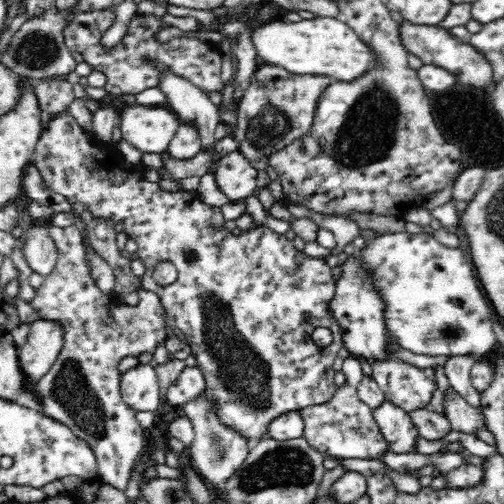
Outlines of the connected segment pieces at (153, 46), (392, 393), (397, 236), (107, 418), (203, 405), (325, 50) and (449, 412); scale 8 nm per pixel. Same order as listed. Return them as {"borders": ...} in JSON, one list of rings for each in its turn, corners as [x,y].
{"borders":[[[[114,8],[106,10],[86,10],[78,12],[67,23],[62,35],[64,45],[70,52],[80,52],[84,62],[92,66],[92,70],[104,73],[106,86],[104,89],[110,96],[137,95],[148,88],[162,86],[162,74],[176,74],[179,78],[186,78],[203,92],[222,92],[225,83],[222,82],[222,54],[218,44],[206,44],[196,38],[182,36],[172,38],[168,42],[158,42],[154,36],[166,28],[161,16],[157,14],[144,14],[136,10],[128,31],[122,40],[114,47],[102,46],[102,34],[108,30],[116,20]]],[[[398,359],[374,361],[371,365],[386,401],[406,411],[431,409],[432,394],[438,390],[433,367],[421,370]]],[[[378,233],[377,238],[366,240],[366,248],[353,256],[358,259],[358,267],[364,271],[366,279],[372,283],[374,293],[384,301],[384,325],[386,333],[402,348],[414,354],[428,357],[458,357],[471,355],[486,358],[486,353],[494,349],[497,339],[492,331],[490,305],[478,288],[473,262],[458,248],[440,244],[433,235],[398,233]]],[[[53,225],[50,227],[58,258],[54,270],[45,276],[42,286],[35,289],[35,297],[31,304],[40,319],[56,321],[58,326],[62,327],[62,348],[50,370],[32,386],[32,398],[42,406],[46,416],[68,425],[78,438],[90,445],[97,458],[100,480],[125,491],[130,477],[134,474],[134,468],[139,466],[138,460],[146,445],[146,430],[136,421],[136,411],[122,400],[119,385],[122,372],[119,370],[119,364],[130,356],[138,357],[144,352],[153,354],[158,344],[169,338],[166,334],[167,312],[159,296],[143,288],[139,291],[138,305],[130,306],[123,300],[122,304],[112,304],[110,296],[102,294],[103,290],[98,288],[96,281],[91,277],[84,259],[84,246],[80,234],[74,225],[68,228]]],[[[200,392],[192,396],[188,402],[184,402],[182,410],[194,429],[194,438],[189,446],[190,464],[196,466],[197,474],[201,475],[208,484],[221,486],[242,466],[252,444],[247,436],[236,432],[231,426],[226,426],[222,422],[215,410],[215,402],[205,392]]],[[[317,16],[309,20],[302,19],[299,22],[283,22],[282,18],[260,22],[258,28],[250,31],[250,39],[260,60],[282,66],[291,74],[328,75],[336,81],[351,82],[362,77],[364,70],[368,70],[368,66],[374,64],[374,51],[362,42],[362,39],[344,21],[331,16]]],[[[452,387],[443,394],[444,416],[450,421],[452,430],[461,433],[474,434],[484,429],[485,417],[480,409],[472,409],[470,405]]]]}

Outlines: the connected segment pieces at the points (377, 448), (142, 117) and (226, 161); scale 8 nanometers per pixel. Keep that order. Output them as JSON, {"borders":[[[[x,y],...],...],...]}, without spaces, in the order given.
{"borders":[[[[349,357],[343,362],[342,373],[347,376],[344,386],[339,386],[334,396],[328,402],[298,408],[298,413],[304,421],[302,436],[308,444],[318,452],[335,456],[336,458],[362,458],[374,460],[382,452],[388,450],[386,439],[380,433],[372,414],[372,408],[358,396],[358,382],[362,380],[362,361],[356,357]]],[[[115,104],[113,109],[120,118],[122,140],[144,153],[161,154],[181,126],[177,116],[167,106],[140,106]]],[[[240,151],[226,154],[219,162],[215,180],[230,201],[245,200],[255,192],[257,170]]]]}

